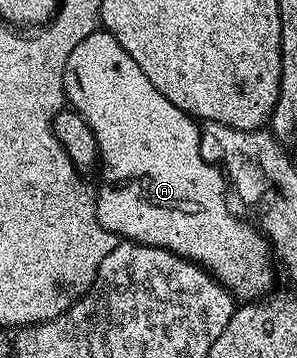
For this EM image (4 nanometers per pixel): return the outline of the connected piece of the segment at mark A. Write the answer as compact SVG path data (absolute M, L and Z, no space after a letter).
M104 30L92 32L71 50L63 86L68 107L91 126L91 134L95 134L99 146L101 185L95 188L95 199L97 217L103 227L122 241L171 250L185 260L200 264L238 301L262 299L273 284L275 257L271 245L254 225L252 228L247 221L229 212L231 196L227 191L227 177L216 163L206 160L201 153L198 121L179 110L175 102L167 102L167 98L151 86L151 78L139 70L139 62Z

